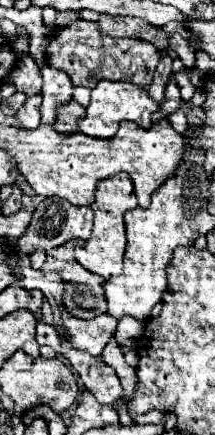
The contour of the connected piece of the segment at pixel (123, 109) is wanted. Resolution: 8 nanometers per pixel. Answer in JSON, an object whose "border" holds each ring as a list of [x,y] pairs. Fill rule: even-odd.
{"border":[[[103,79],[91,91],[91,101],[87,105],[87,115],[83,119],[79,119],[79,131],[89,135],[89,137],[111,139],[117,133],[119,123],[125,121],[125,119],[135,121],[143,129],[149,129],[151,127],[151,115],[155,111],[157,111],[157,105],[155,105],[155,101],[151,101],[147,89],[139,89],[137,85],[131,85],[127,81]]]}

